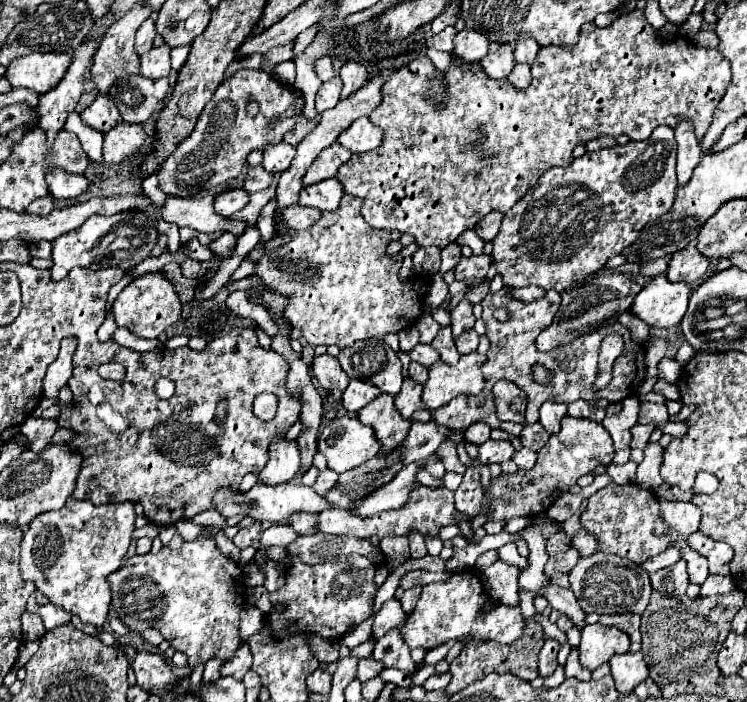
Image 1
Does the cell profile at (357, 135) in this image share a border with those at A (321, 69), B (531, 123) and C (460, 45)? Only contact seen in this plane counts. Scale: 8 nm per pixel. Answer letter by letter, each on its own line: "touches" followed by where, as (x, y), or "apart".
A: apart
B: touches (380, 141)
C: apart

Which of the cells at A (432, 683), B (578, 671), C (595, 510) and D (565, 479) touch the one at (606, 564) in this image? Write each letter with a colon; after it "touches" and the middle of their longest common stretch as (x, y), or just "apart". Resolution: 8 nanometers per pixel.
A: apart
B: apart
C: touches (621, 556)
D: apart

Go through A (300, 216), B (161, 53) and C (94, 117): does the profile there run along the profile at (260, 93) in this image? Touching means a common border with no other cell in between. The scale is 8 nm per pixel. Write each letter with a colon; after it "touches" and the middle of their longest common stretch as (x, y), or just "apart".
A: apart
B: apart
C: apart

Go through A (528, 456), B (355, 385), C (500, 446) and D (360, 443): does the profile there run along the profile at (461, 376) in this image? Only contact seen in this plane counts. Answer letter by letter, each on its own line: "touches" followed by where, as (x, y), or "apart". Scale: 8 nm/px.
A: apart
B: apart
C: apart
D: apart

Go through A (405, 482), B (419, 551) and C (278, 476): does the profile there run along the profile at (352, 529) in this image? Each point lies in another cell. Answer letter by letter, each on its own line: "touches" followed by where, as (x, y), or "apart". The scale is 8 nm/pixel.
A: touches (383, 510)
B: touches (417, 533)
C: apart

